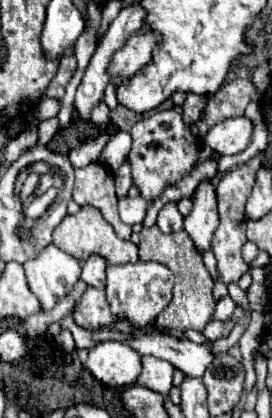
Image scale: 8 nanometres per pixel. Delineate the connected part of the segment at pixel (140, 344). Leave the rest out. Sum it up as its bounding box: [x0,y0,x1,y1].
[89,327,215,377]

